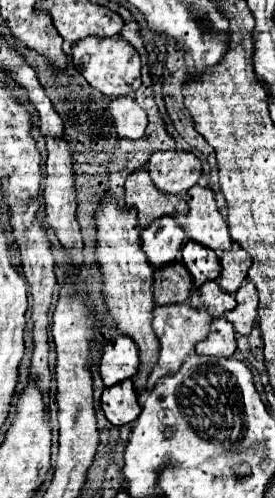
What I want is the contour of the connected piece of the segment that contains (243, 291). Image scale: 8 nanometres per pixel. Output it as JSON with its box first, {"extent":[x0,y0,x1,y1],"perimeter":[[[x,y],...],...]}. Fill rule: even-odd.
{"extent":[225,281,259,335],"perimeter":[[[245,281],[237,289],[235,299],[237,299],[237,307],[233,311],[225,313],[225,319],[235,327],[235,331],[239,335],[247,335],[247,333],[251,333],[251,327],[253,327],[253,323],[257,319],[259,299],[257,299],[255,285],[251,281]]]}

